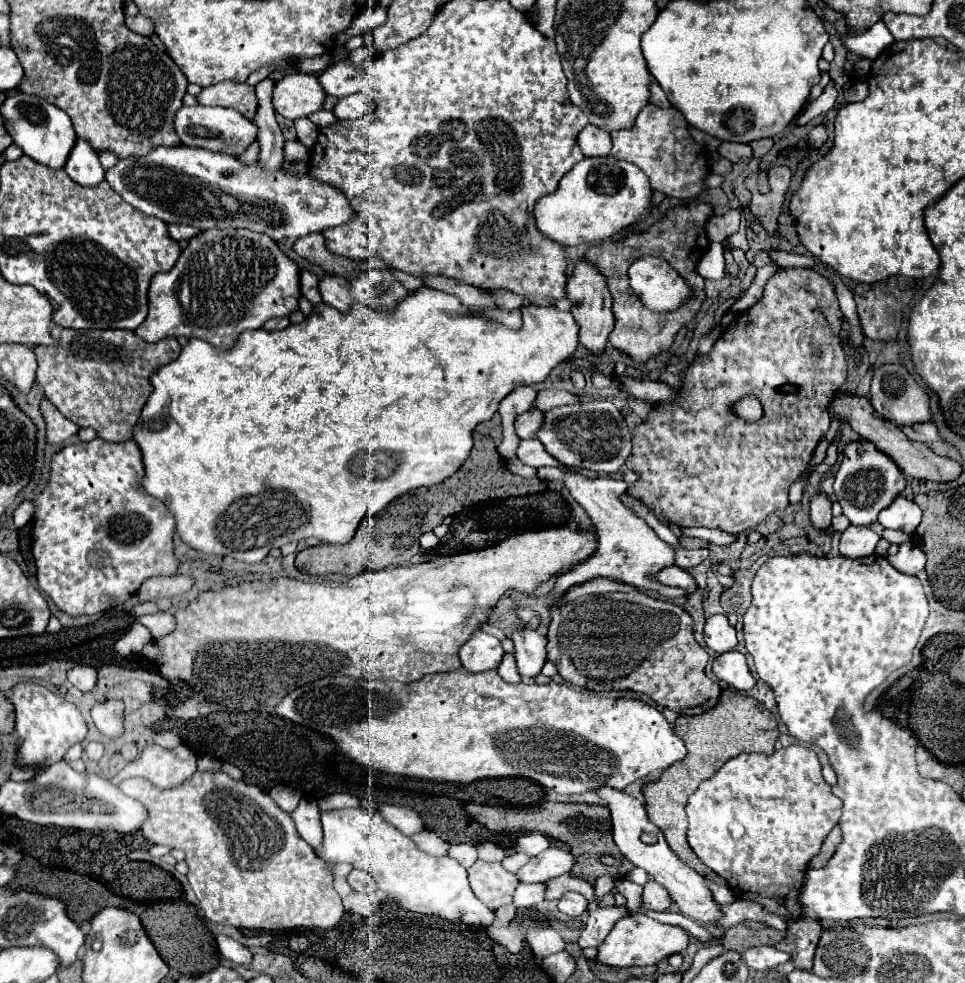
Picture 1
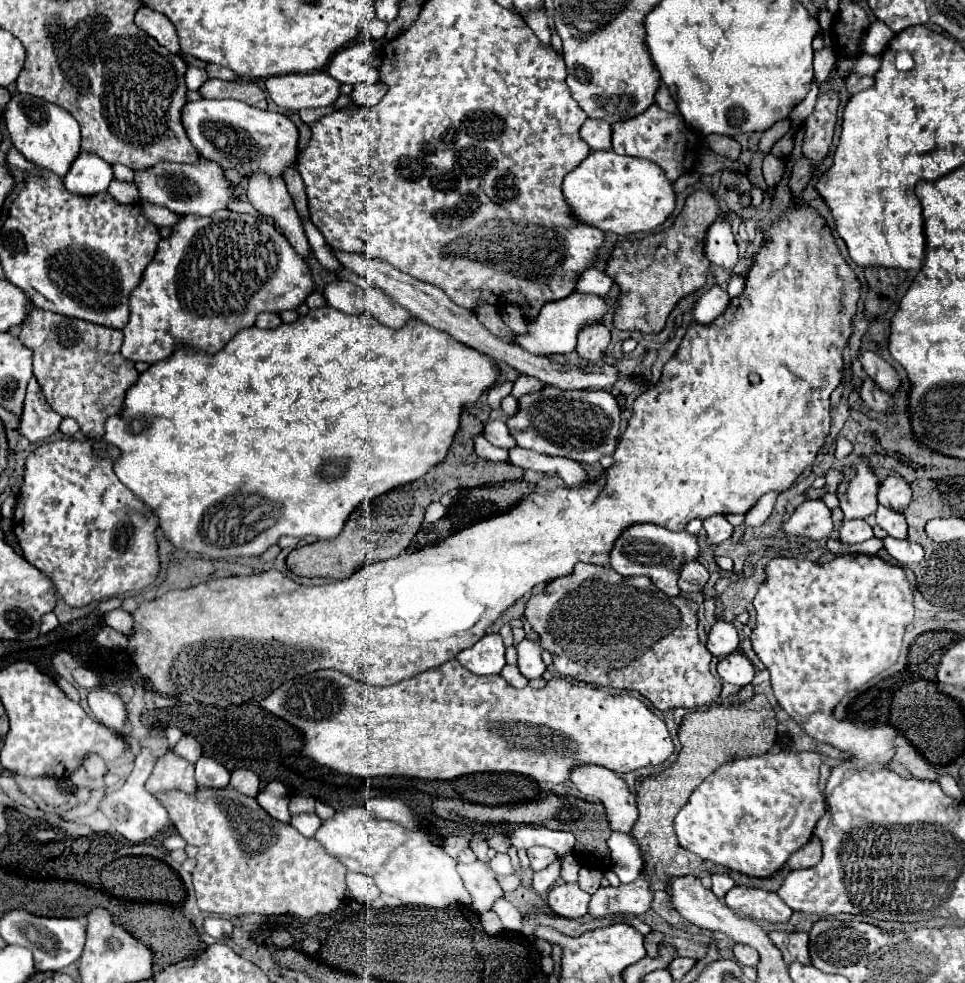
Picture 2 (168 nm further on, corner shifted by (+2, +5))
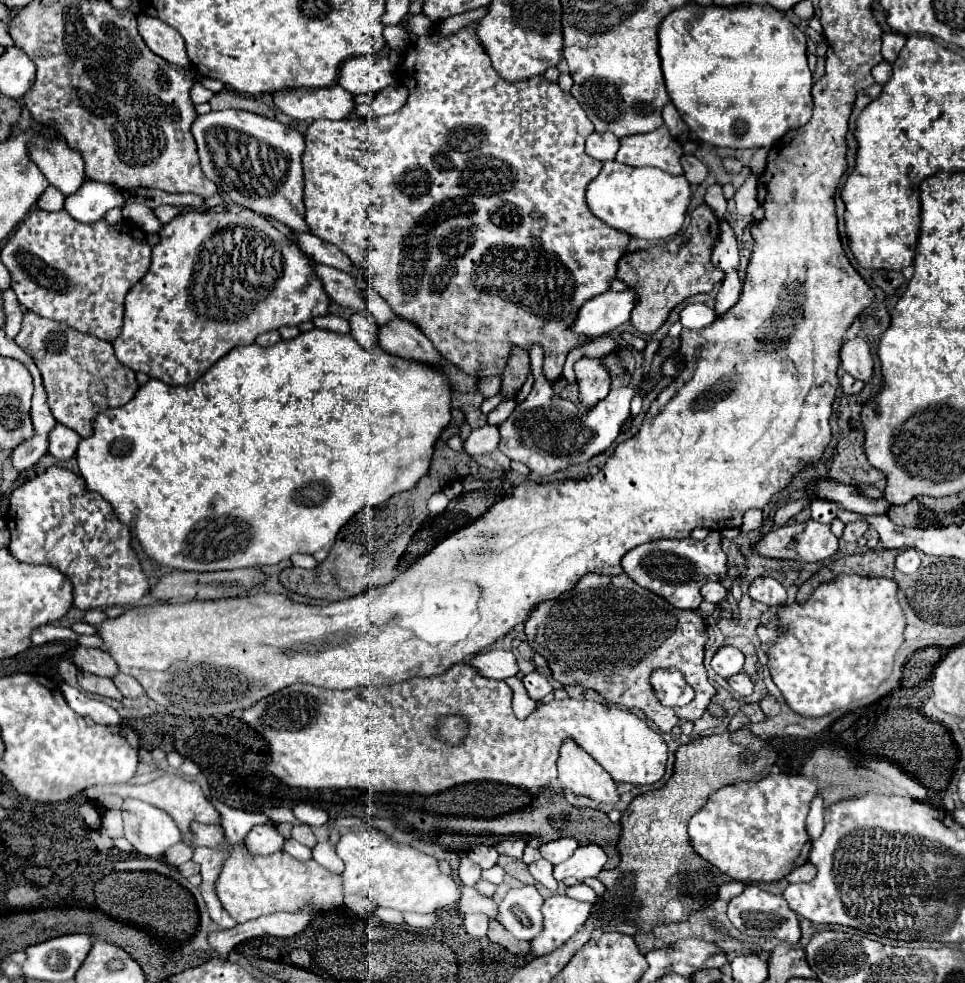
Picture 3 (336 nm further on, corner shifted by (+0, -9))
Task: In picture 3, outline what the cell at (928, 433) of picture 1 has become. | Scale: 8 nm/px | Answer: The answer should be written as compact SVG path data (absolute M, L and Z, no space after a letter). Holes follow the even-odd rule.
M844 374L844 376L840 378L840 386L842 386L844 394L860 394L860 390L864 388L864 384L862 384L860 380L852 378L850 374Z

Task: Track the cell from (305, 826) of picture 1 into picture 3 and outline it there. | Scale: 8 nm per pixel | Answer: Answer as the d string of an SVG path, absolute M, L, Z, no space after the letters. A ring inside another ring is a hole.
M292 838L286 840L284 850L286 850L288 854L292 854L294 858L298 858L298 860L310 860L310 858L312 858L312 848L308 848L308 846L292 840Z

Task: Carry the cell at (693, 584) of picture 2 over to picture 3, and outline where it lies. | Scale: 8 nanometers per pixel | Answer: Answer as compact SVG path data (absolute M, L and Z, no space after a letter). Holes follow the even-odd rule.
M706 582L702 588L700 588L700 594L706 602L712 602L712 604L720 604L724 598L726 598L726 588L720 584L720 582Z

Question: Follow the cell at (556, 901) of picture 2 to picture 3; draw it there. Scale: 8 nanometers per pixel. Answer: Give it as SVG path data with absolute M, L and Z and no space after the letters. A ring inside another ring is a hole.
M564 894L548 898L542 906L544 930L536 940L530 942L530 954L534 958L542 958L556 950L584 926L592 908L594 902L580 902Z

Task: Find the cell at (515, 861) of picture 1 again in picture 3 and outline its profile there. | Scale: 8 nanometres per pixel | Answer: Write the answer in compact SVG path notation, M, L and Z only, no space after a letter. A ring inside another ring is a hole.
M496 865L489 870L483 870L481 876L482 879L499 885L502 883L504 875L505 871L501 867Z

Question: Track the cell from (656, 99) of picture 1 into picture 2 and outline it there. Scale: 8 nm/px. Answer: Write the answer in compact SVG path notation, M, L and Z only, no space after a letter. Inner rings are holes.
M664 84L660 86L660 90L658 90L658 94L656 94L656 104L658 104L662 110L668 110L668 112L674 112L674 114L680 114L678 108L676 108L674 98L670 96L670 92L668 92L668 88L666 88Z

